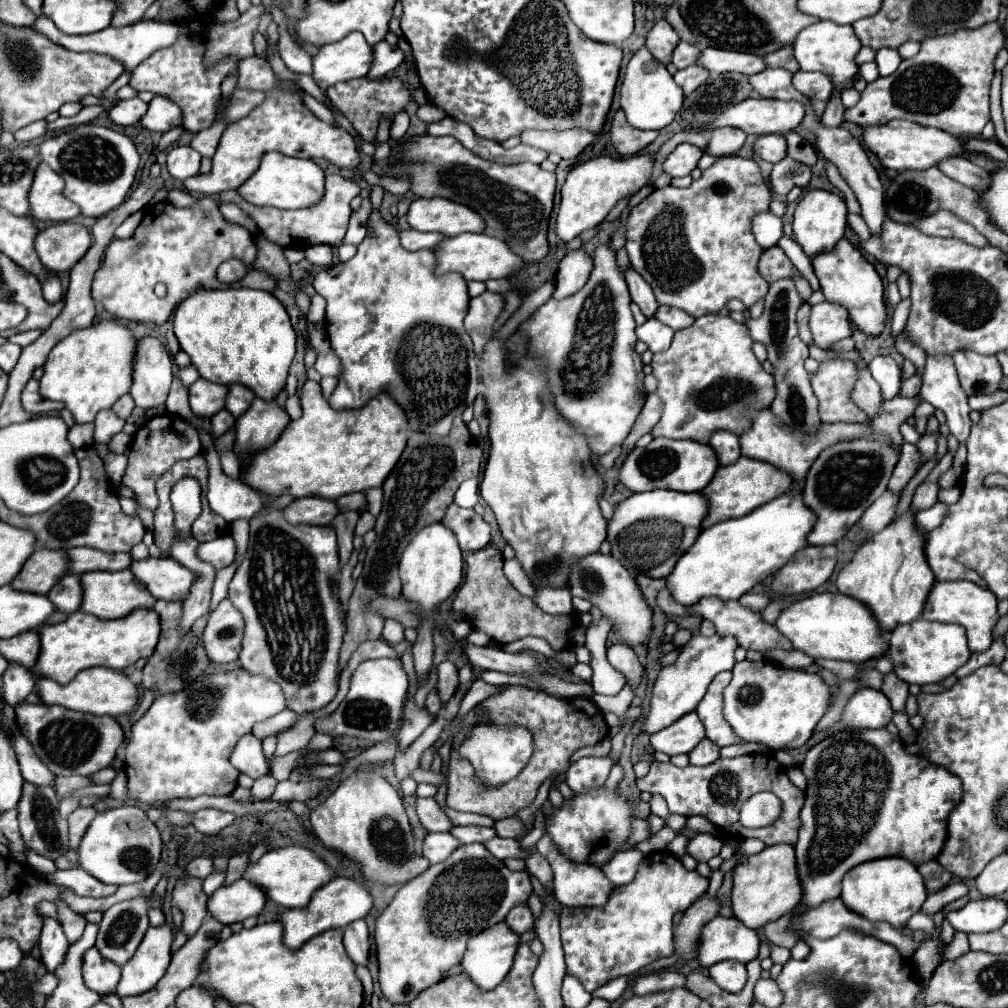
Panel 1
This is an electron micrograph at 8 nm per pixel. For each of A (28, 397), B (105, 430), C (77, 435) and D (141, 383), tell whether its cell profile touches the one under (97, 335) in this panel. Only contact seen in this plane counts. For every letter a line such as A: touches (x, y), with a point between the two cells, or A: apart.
A: touches (46, 398)
B: touches (99, 411)
C: touches (84, 423)
D: touches (131, 366)

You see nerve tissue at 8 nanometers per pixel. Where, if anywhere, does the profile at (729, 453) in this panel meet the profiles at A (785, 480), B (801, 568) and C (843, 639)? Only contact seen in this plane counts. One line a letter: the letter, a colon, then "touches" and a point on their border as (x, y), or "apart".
A: touches (730, 463)
B: apart
C: apart

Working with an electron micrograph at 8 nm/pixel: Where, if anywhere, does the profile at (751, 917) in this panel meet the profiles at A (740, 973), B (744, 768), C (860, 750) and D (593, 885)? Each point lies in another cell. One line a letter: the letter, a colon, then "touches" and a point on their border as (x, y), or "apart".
A: apart
B: touches (780, 843)
C: touches (797, 878)
D: apart

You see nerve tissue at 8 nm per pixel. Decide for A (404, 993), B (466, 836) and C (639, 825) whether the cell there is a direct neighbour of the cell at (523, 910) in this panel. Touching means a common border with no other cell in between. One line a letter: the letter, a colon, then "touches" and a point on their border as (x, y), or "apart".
A: touches (513, 907)
B: apart
C: apart

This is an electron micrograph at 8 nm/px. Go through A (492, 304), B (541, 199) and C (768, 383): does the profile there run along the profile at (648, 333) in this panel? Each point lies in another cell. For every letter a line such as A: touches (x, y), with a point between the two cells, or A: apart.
A: apart
B: apart
C: touches (668, 346)

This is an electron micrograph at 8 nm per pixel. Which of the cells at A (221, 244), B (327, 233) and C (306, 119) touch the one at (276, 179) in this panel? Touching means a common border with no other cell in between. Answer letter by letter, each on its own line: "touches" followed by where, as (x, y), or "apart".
A: apart
B: touches (280, 208)
C: touches (280, 153)

